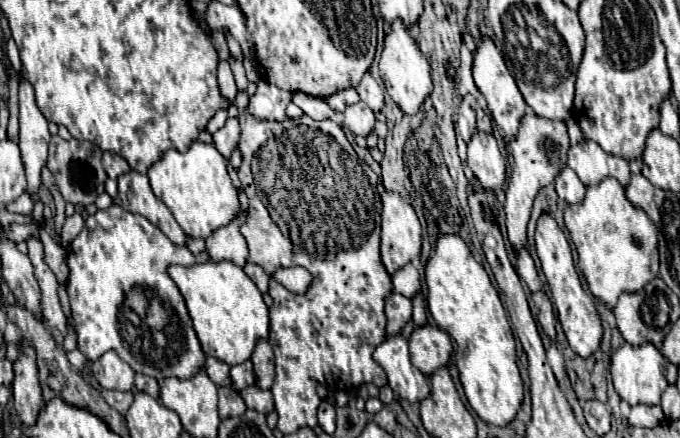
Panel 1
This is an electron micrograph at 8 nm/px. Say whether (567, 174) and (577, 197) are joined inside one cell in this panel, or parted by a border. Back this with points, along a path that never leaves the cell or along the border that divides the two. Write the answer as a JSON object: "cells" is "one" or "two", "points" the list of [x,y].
{"cells":"one","points":[[575,186]]}

